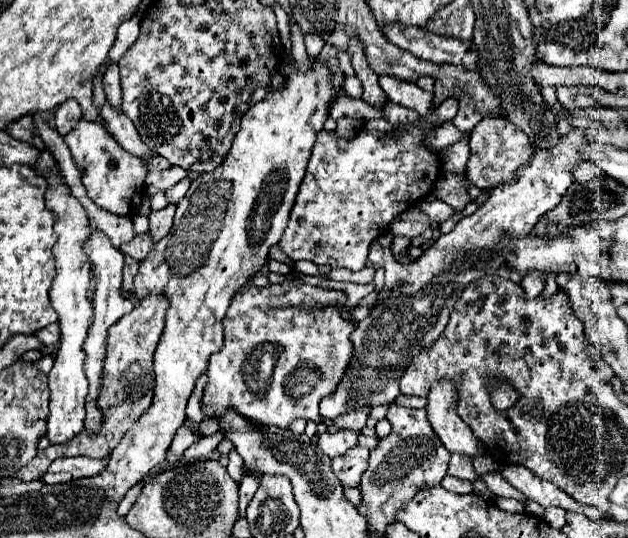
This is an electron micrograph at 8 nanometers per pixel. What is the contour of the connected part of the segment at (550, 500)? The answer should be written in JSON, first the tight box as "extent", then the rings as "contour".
{"extent":[501,465,605,521],"contour":[[[505,465],[501,475],[505,477],[505,481],[509,481],[515,489],[519,489],[527,499],[537,501],[543,507],[561,507],[565,511],[575,511],[575,513],[583,513],[593,521],[599,521],[605,517],[603,511],[599,511],[593,505],[585,505],[575,501],[573,497],[569,497],[567,493],[563,493],[559,487],[555,487],[551,481],[545,481],[537,475],[533,475],[527,467],[523,465]]]}

